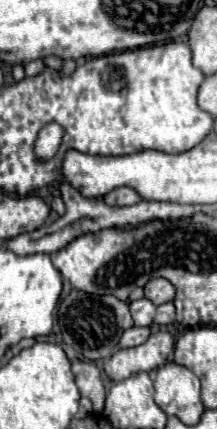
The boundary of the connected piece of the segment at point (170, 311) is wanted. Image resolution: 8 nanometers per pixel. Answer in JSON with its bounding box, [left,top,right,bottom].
[154,303,174,325]

